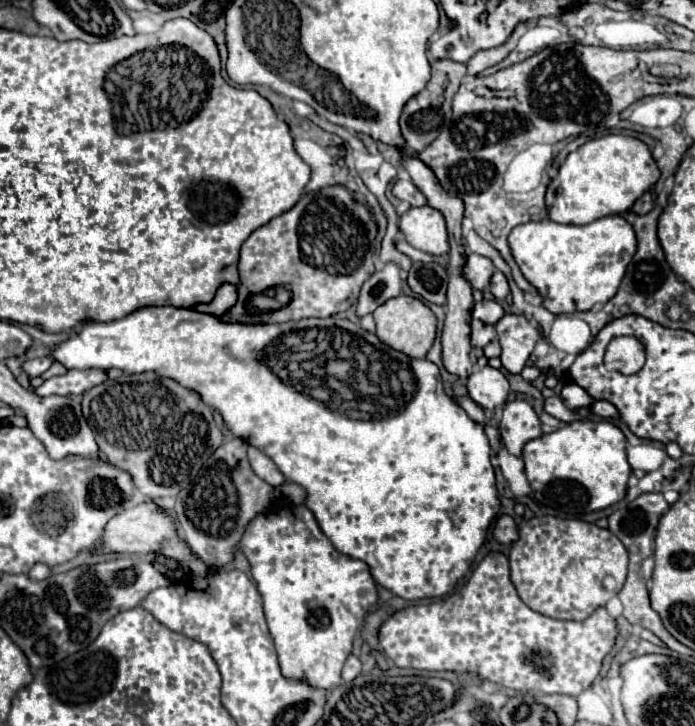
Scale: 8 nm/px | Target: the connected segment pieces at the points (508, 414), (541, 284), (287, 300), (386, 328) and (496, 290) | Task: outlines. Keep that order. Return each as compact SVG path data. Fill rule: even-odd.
M522 399L506 403L502 411L502 421L500 421L500 435L502 435L504 447L512 455L522 457L524 443L542 435L540 419L532 409L532 405Z
M608 215L588 225L530 221L514 227L508 243L524 277L544 297L544 307L556 315L588 311L610 301L636 251L634 229L620 215Z
M328 185L316 191L308 191L290 211L286 211L286 215L280 215L276 219L272 219L270 223L266 223L264 227L260 227L258 231L254 231L242 245L240 249L240 263L238 263L238 271L240 271L240 285L238 285L238 301L228 309L228 313L224 313L220 319L226 323L246 323L246 325L256 325L256 323L286 323L286 321L298 321L298 319L306 319L306 317L330 317L336 313L346 311L352 303L356 303L358 293L362 283L376 271L374 267L374 239L378 233L378 225L374 221L374 213L370 211L370 207L366 203L356 201L354 193L348 191L344 185Z
M398 295L382 303L374 311L374 321L376 321L376 335L382 339L382 343L394 347L396 351L402 351L414 359L426 357L428 349L434 343L436 337L436 317L434 313L416 297L412 295Z
M500 271L494 273L494 279L490 281L490 291L492 291L492 295L494 295L498 301L502 301L502 299L510 293L510 287L508 287L508 281L506 281L504 273L500 273Z

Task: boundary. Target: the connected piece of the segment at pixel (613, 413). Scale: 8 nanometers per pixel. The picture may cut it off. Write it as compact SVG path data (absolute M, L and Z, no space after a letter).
M596 401L590 409L594 411L594 415L604 417L604 419L608 419L608 417L610 419L616 419L618 417L618 409L610 401Z

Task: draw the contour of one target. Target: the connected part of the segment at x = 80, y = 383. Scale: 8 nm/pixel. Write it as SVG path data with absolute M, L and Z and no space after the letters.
M70 369L60 377L52 377L48 381L44 381L40 387L34 389L36 395L82 395L88 389L104 383L108 379L106 371L102 369L86 369L86 371L78 371L78 369Z

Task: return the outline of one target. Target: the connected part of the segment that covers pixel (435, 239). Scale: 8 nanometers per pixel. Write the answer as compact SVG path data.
M424 205L408 209L400 217L400 231L412 247L426 251L434 257L446 255L450 249L444 215L434 207Z

